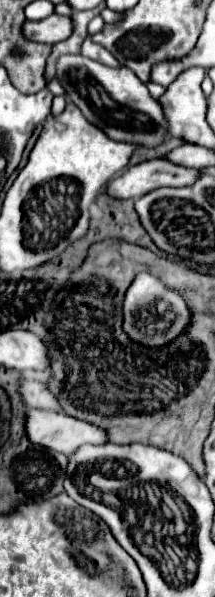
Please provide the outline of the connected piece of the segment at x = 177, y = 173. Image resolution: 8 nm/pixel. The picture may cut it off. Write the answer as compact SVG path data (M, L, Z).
M148 160L126 168L120 176L106 184L106 192L112 198L128 200L140 198L162 186L186 186L198 178L198 170L186 170L166 160Z

